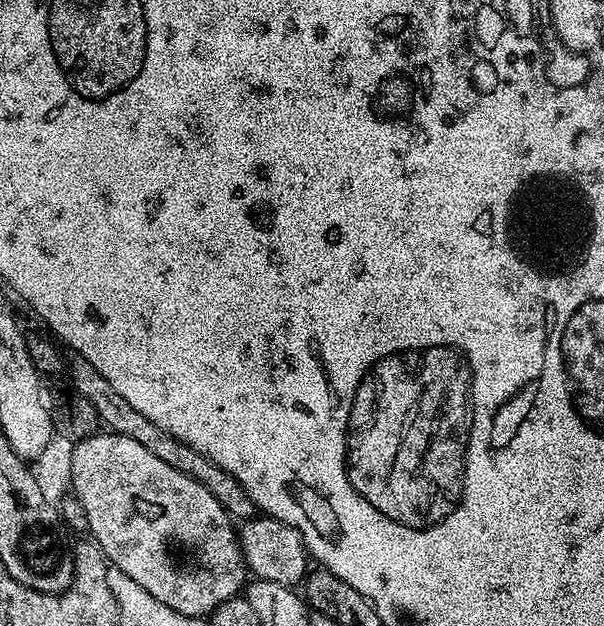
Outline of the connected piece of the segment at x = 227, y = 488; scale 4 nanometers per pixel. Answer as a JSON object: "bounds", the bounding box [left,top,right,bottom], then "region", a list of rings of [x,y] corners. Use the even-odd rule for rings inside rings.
{"bounds":[65,356,257,520],"region":[[[78,356],[72,357],[72,359],[72,362],[70,359],[66,363],[65,370],[68,375],[71,373],[71,378],[75,381],[74,393],[80,398],[89,400],[89,404],[93,404],[93,408],[97,408],[99,421],[108,431],[121,436],[129,436],[129,440],[137,440],[137,444],[149,448],[149,452],[153,452],[153,456],[165,460],[165,464],[169,464],[169,468],[177,468],[177,472],[185,472],[185,476],[197,480],[197,484],[209,488],[209,492],[213,492],[213,496],[217,496],[217,500],[227,509],[232,519],[250,520],[256,517],[257,511],[249,492],[245,492],[245,488],[241,488],[241,484],[237,484],[237,480],[233,480],[233,476],[229,476],[229,472],[217,468],[217,464],[213,464],[208,458],[201,456],[201,452],[193,452],[193,448],[189,448],[173,436],[161,432],[161,428],[157,428],[157,424],[153,424],[153,420],[149,420],[149,416],[137,412],[137,408],[133,408],[133,404],[129,404],[129,400],[125,400],[125,396],[119,395],[113,389],[113,384],[109,384],[109,380],[105,380],[105,376],[101,376],[101,372],[97,372],[97,368],[93,368],[93,364],[89,364],[89,360]]]}

